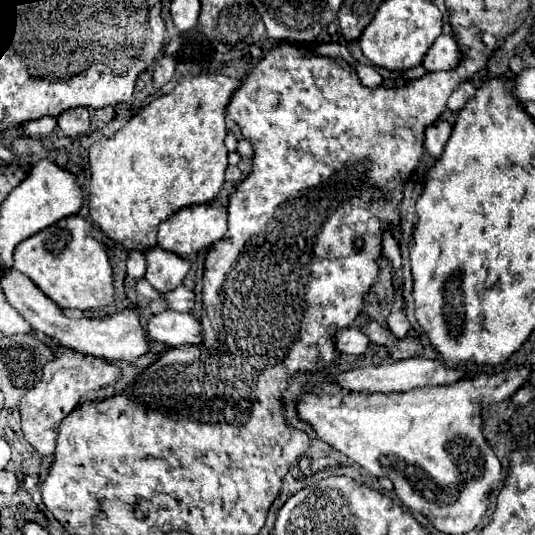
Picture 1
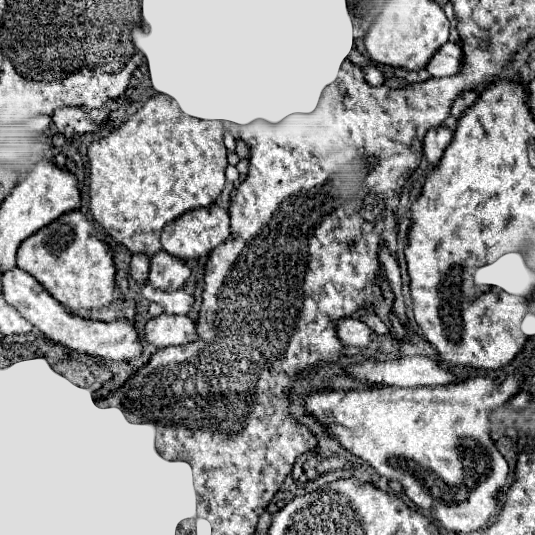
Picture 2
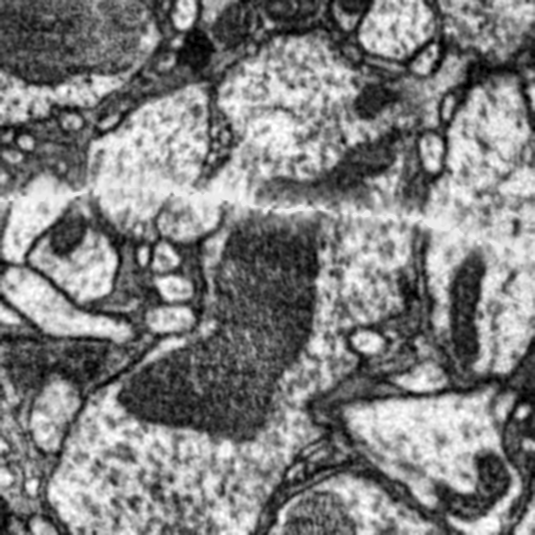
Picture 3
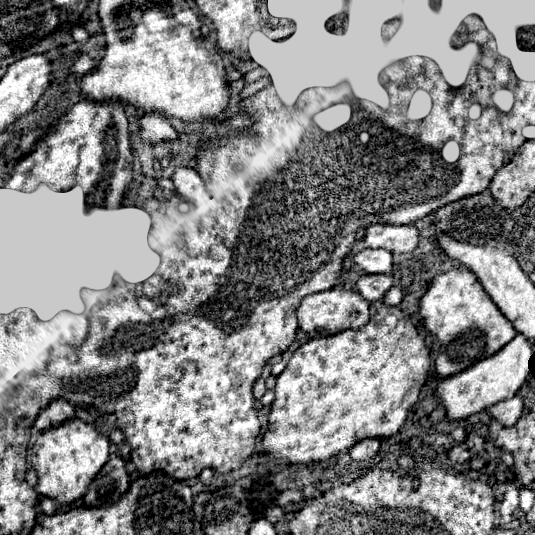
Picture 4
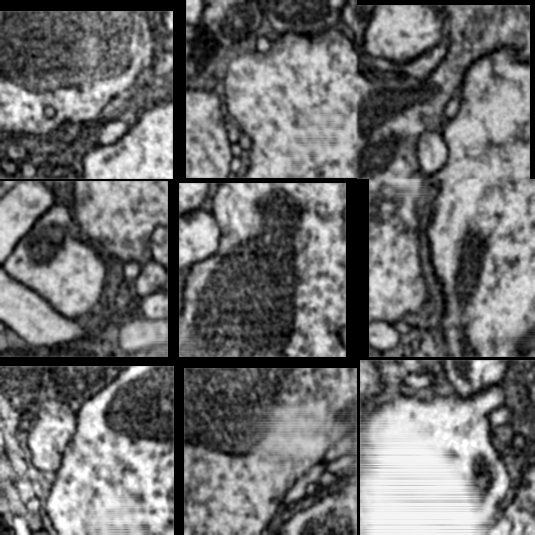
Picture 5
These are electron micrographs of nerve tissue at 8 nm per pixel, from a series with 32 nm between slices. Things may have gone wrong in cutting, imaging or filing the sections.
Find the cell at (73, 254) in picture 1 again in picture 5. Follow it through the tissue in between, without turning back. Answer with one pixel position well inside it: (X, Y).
(68, 272)

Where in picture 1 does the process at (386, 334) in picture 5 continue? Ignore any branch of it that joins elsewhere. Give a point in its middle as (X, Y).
(351, 342)

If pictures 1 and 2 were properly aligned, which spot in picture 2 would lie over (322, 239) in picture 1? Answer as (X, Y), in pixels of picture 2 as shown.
(316, 239)

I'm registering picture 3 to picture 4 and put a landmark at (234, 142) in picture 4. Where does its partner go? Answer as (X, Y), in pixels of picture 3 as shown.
(333, 393)

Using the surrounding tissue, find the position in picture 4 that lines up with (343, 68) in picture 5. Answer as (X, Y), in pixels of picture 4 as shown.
(144, 431)

